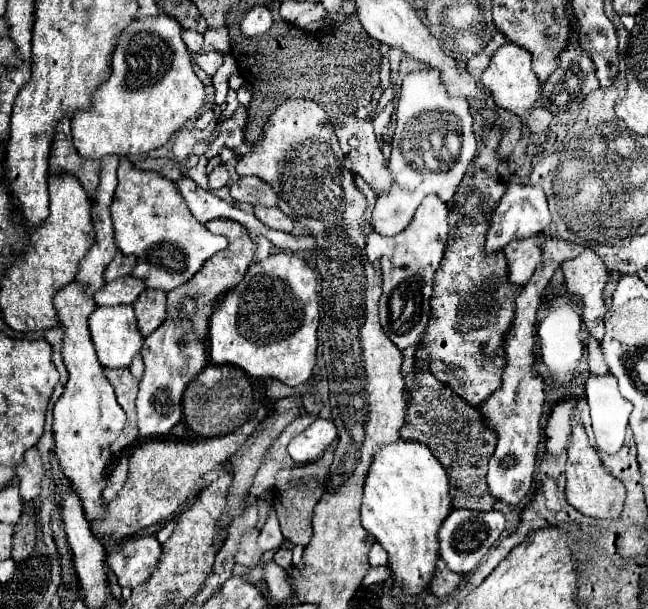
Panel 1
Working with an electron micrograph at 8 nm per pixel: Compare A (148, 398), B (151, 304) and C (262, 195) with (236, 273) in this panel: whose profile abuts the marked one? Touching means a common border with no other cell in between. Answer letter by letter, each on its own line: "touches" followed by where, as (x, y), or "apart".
A: touches (194, 333)
B: touches (166, 306)
C: apart

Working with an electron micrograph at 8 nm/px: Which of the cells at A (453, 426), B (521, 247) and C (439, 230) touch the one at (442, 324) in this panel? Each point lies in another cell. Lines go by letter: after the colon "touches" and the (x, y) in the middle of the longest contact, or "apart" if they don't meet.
A: touches (450, 388)
B: touches (507, 270)
C: touches (434, 275)

